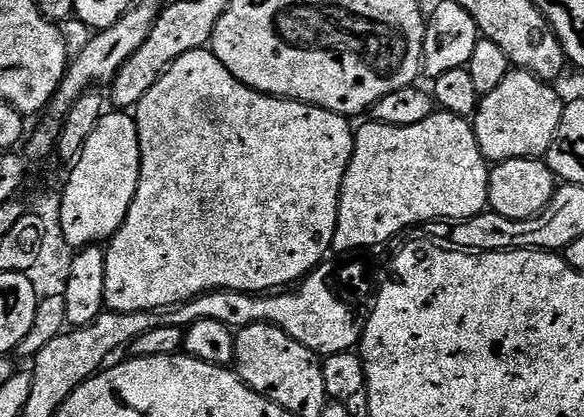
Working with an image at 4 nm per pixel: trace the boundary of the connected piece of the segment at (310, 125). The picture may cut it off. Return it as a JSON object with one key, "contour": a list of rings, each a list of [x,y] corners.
{"contour":[[[204,48],[202,50],[194,50],[193,52],[185,52],[185,56],[181,56],[173,65],[168,66],[159,75],[157,84],[153,84],[153,88],[149,88],[149,92],[145,92],[145,96],[139,101],[139,105],[134,107],[133,117],[137,124],[137,136],[141,144],[141,176],[137,184],[137,192],[133,196],[133,204],[129,204],[129,212],[125,216],[121,228],[109,239],[105,246],[107,259],[105,260],[105,300],[103,304],[108,311],[116,314],[141,312],[142,310],[162,312],[172,306],[182,306],[184,302],[193,300],[202,294],[208,294],[211,290],[243,290],[247,294],[275,292],[280,288],[290,287],[292,284],[306,278],[312,270],[316,269],[322,263],[319,261],[327,253],[332,253],[335,244],[335,229],[337,228],[337,220],[339,219],[339,197],[341,196],[343,181],[345,180],[345,172],[349,168],[349,160],[353,156],[353,148],[355,147],[355,130],[353,126],[347,123],[350,121],[344,115],[334,114],[320,106],[311,106],[308,102],[294,102],[292,98],[276,98],[270,94],[263,94],[260,90],[249,88],[244,82],[236,80],[233,72],[229,72],[229,68],[225,68],[225,64],[221,64],[221,60],[217,60],[214,52]]]}

